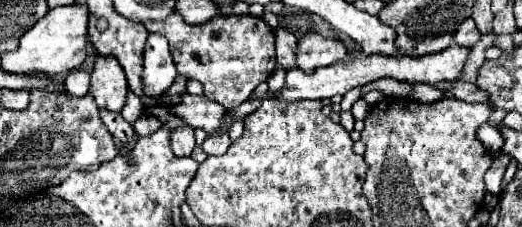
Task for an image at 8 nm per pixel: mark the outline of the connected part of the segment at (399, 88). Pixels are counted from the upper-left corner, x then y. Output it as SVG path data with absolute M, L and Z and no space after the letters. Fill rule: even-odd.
M383 78L383 80L375 80L375 82L369 82L362 86L361 96L372 90L381 90L381 92L387 94L387 96L401 96L401 98L407 98L407 96L409 96L409 90L411 90L411 84L399 82L399 80L393 80L393 78Z

